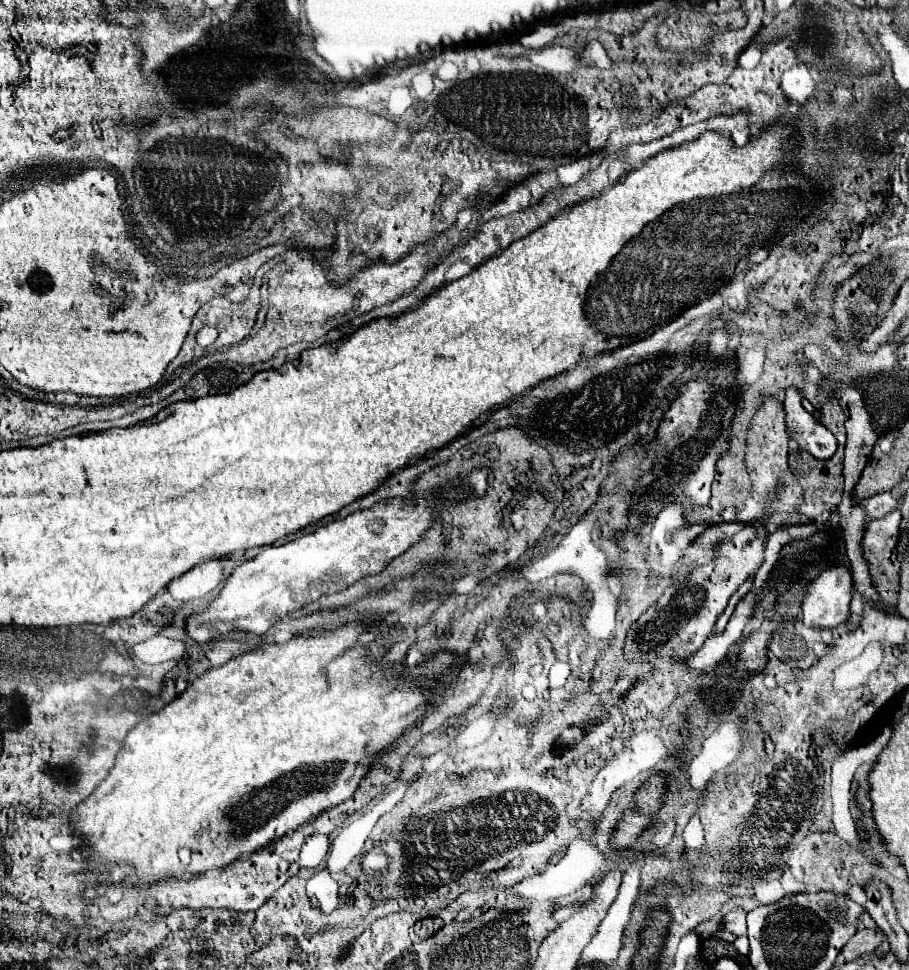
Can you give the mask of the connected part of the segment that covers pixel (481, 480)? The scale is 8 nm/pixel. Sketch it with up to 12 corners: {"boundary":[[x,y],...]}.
{"boundary":[[479,469],[469,475],[475,497],[487,489],[489,469]]}

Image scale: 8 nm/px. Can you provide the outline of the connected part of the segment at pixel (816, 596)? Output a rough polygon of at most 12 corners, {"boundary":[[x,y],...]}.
{"boundary":[[847,567],[809,583],[803,623],[833,629],[847,621],[853,579]]}

